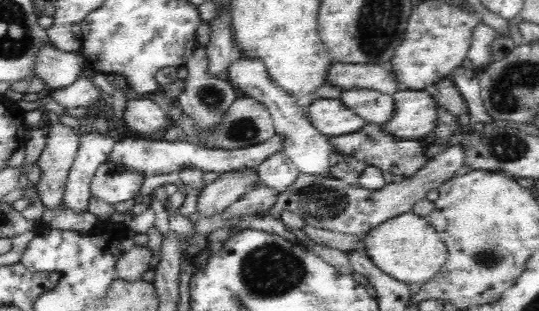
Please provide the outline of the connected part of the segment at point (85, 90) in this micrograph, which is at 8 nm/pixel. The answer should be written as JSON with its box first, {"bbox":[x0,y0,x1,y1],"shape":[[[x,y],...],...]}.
{"bbox":[47,69,102,108],"shape":[[[83,69],[79,80],[66,88],[47,91],[47,94],[52,98],[52,102],[64,108],[94,107],[94,104],[102,97],[101,90],[94,86],[91,78],[84,74]]]}

